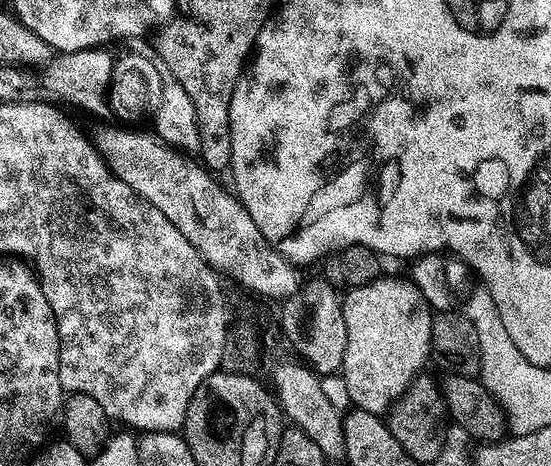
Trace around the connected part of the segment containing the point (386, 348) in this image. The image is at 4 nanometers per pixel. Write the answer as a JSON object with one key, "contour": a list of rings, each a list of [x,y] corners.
{"contour":[[[375,279],[355,287],[341,302],[346,342],[341,376],[347,395],[360,411],[382,416],[407,391],[407,386],[429,363],[433,312],[412,282]]]}

